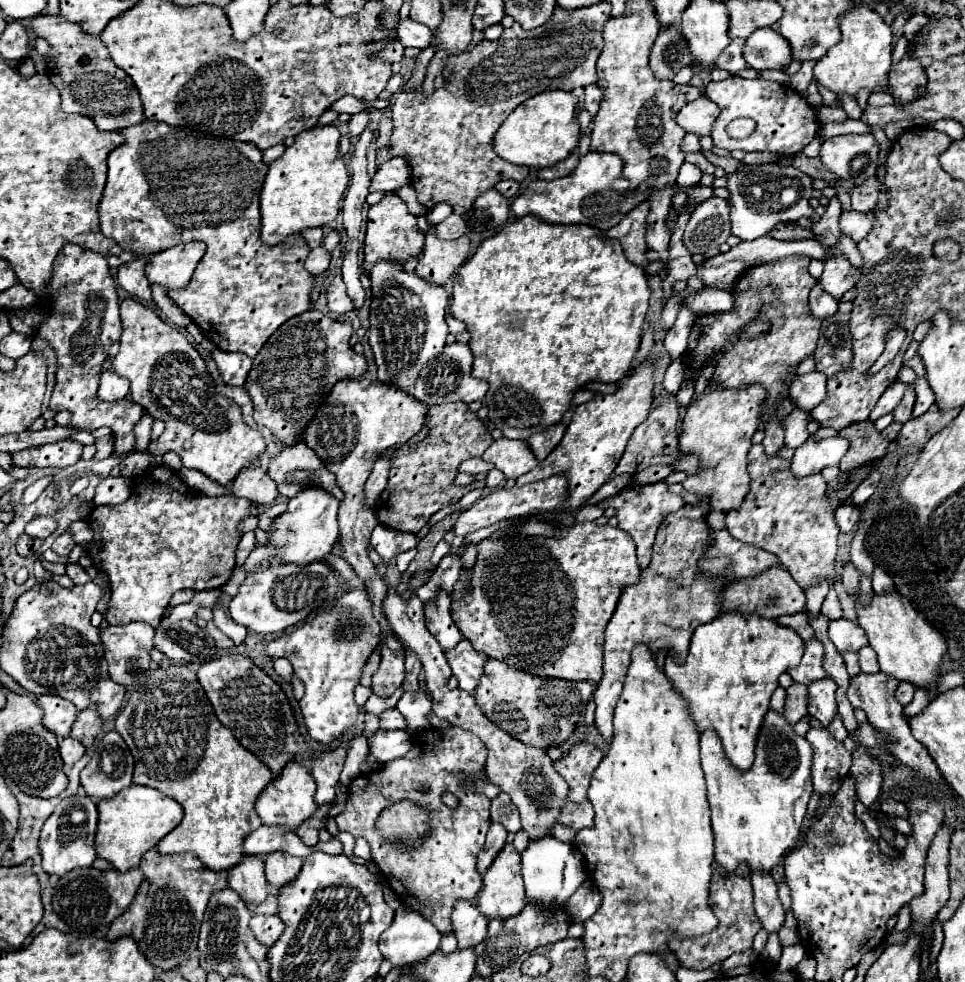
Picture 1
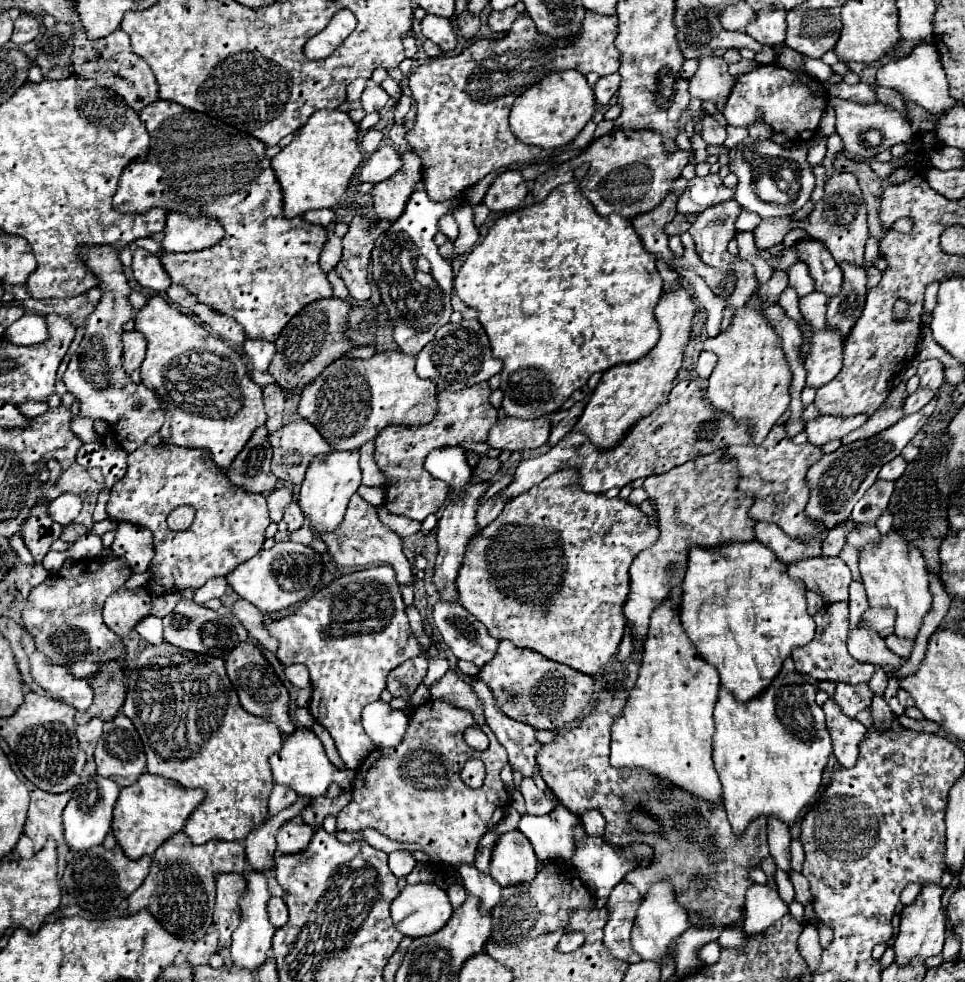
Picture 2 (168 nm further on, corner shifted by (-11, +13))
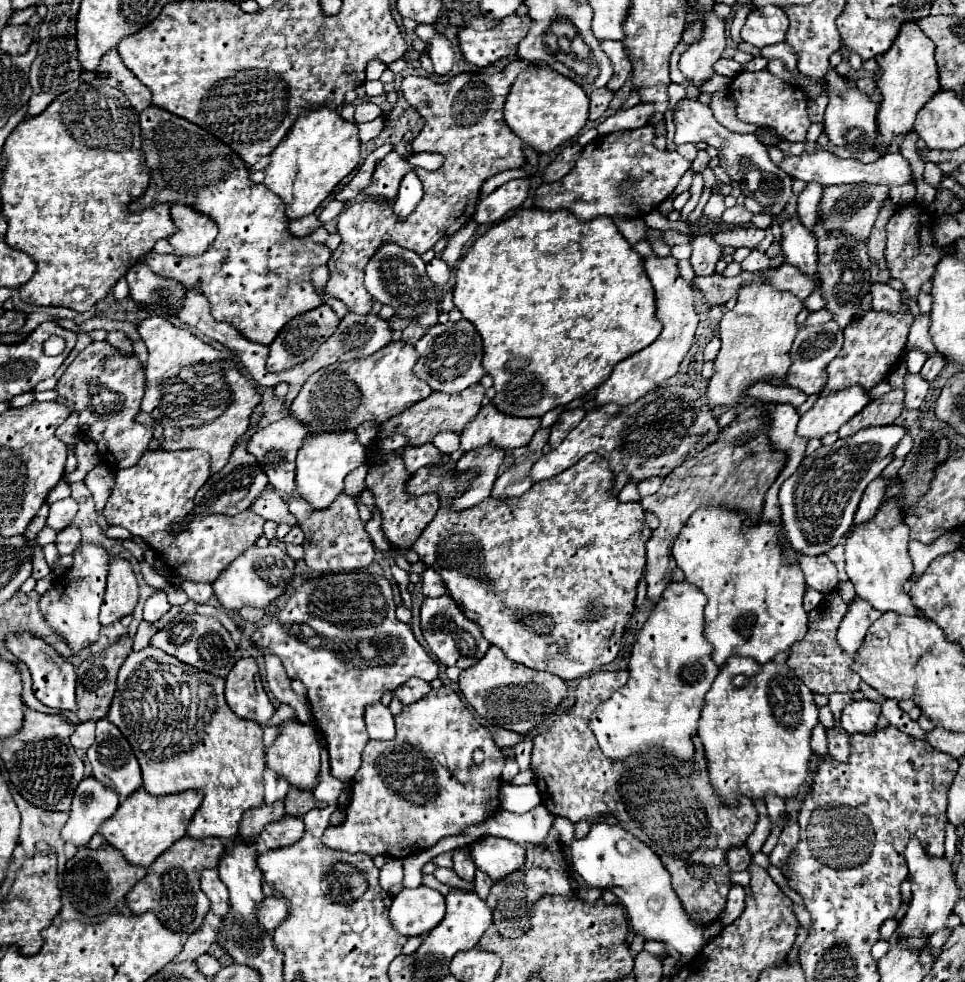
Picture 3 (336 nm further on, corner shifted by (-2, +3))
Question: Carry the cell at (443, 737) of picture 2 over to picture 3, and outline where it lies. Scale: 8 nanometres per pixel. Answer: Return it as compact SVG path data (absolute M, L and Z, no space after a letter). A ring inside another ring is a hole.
M442 686L438 690L430 690L430 694L426 694L424 698L420 698L414 704L404 706L402 714L396 718L396 738L390 742L380 742L380 740L370 740L362 752L362 766L356 772L354 780L350 782L350 802L346 806L346 818L342 824L338 826L328 826L326 832L322 834L322 842L324 846L332 848L332 850L344 850L344 852L364 852L370 856L376 854L386 854L390 858L406 858L412 852L420 852L420 850L430 850L432 846L436 846L442 838L446 836L456 836L462 834L466 828L470 826L478 826L482 822L486 822L486 818L490 818L490 814L494 814L500 806L500 774L504 768L504 760L500 756L500 748L494 744L492 734L488 732L486 726L482 726L472 714L470 710L464 706L464 702L458 698L458 694L450 688L450 686ZM480 748L484 750L486 758L482 764L476 764L472 760L472 750Z

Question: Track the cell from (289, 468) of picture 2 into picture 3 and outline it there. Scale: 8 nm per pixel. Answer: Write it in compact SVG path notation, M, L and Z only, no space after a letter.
M288 416L284 420L278 420L278 422L272 422L272 424L264 426L264 428L258 428L256 434L248 442L248 452L252 452L256 456L258 464L266 472L270 484L282 496L292 494L294 488L296 488L296 482L294 482L296 454L302 448L304 440L306 440L306 428L298 420L290 420L290 416Z

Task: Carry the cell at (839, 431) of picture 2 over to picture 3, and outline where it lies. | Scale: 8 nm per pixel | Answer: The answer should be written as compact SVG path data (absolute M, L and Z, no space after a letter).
M852 386L842 392L822 390L816 404L804 416L800 416L796 434L808 440L834 434L868 402L870 398L866 396L866 392L862 392L860 386Z

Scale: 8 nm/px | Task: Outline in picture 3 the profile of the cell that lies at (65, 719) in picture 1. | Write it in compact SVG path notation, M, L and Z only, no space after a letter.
M20 632L20 634L12 634L6 638L6 646L8 650L22 660L32 676L32 686L34 686L34 696L44 702L50 708L56 710L74 710L76 708L76 698L74 698L74 688L76 688L76 672L74 666L64 660L60 654L56 654L46 642L42 642L40 638Z

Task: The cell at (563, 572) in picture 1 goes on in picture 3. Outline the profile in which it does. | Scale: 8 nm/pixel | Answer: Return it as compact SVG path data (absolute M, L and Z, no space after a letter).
M586 454L586 458L580 458L576 462L574 468L564 470L562 474L558 474L556 478L550 478L550 482L536 482L524 496L520 498L508 498L508 500L494 500L494 498L486 498L480 506L474 506L470 510L462 510L462 512L450 512L450 500L456 498L458 494L462 494L464 484L466 484L466 476L458 478L454 476L446 476L446 466L434 466L434 468L420 468L418 474L414 474L408 482L408 492L410 494L426 494L426 492L436 492L440 496L440 510L436 514L436 518L426 526L426 530L422 532L422 536L414 542L414 550L418 552L420 560L428 566L432 566L444 580L450 596L454 598L454 602L460 606L460 610L466 614L466 618L470 618L472 622L476 622L484 634L484 638L498 646L510 660L524 664L528 668L534 670L544 670L550 674L560 676L562 680L574 680L574 678L582 678L590 672L600 670L602 666L610 664L618 652L620 652L620 644L622 644L622 634L626 624L630 622L630 616L634 612L634 600L636 600L636 586L638 580L644 572L644 564L646 564L646 542L652 536L652 530L644 524L644 510L638 502L618 502L616 496L610 494L610 488L614 484L614 476L608 470L608 464L598 458L598 454Z

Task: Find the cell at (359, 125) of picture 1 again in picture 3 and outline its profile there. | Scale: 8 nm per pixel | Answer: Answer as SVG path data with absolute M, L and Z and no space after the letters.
M362 102L362 104L356 106L356 114L354 114L356 122L370 122L378 116L382 116L382 110L372 102Z

